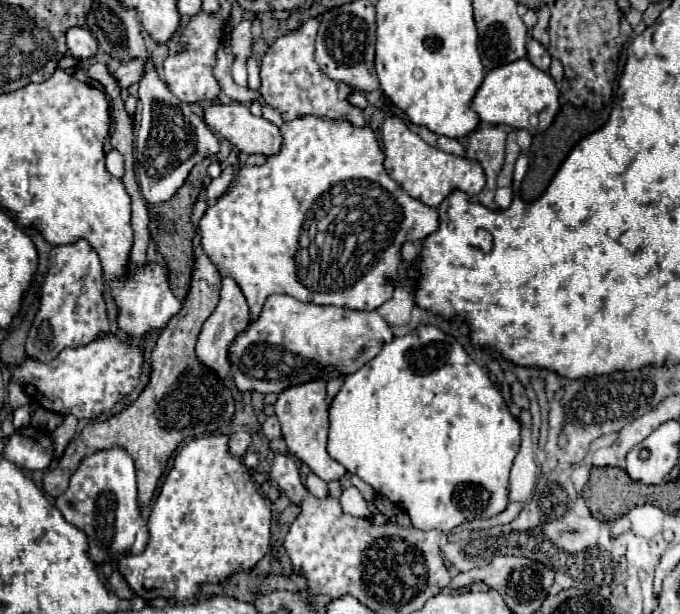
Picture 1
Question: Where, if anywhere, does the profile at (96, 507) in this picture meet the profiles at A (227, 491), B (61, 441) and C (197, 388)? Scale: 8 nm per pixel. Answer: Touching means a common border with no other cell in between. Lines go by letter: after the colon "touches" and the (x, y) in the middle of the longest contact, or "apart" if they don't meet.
A: touches (145, 545)
B: apart
C: touches (108, 448)

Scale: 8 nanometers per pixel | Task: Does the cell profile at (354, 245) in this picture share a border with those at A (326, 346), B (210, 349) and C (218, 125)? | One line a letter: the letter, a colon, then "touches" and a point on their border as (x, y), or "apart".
A: touches (310, 302)
B: touches (241, 292)
C: touches (281, 145)

